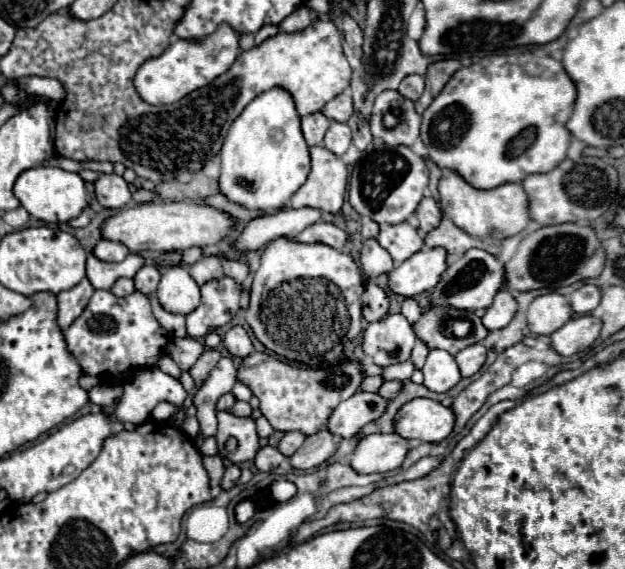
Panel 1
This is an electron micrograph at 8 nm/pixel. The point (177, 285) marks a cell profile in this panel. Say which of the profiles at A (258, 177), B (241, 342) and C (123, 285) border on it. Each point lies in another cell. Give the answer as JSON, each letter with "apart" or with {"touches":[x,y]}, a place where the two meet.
{"A":"apart","B":"apart","C":"apart"}

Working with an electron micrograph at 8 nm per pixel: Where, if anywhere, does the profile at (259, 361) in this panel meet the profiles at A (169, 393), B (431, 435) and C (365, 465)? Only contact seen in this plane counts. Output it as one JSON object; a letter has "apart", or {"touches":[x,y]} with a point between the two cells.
{"A":"apart","B":"apart","C":"apart"}

